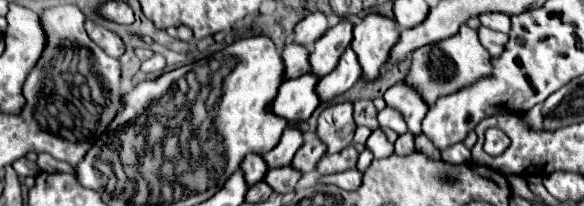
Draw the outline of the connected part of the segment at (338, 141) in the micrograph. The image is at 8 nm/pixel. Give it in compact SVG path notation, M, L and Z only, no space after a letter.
M342 102L328 106L318 118L318 136L328 146L328 152L340 152L352 144L352 136L356 130L354 122L354 106L352 102Z

